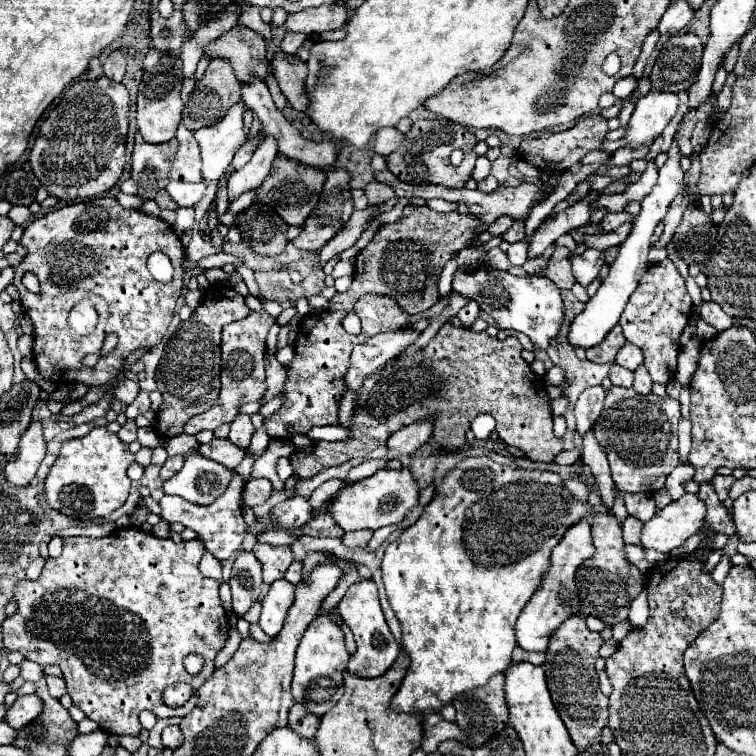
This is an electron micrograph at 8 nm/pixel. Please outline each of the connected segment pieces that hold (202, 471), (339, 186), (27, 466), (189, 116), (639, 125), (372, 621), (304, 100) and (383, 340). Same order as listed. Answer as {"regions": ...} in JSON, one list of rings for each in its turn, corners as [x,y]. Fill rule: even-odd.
{"regions":[[[[194,452],[186,458],[184,468],[164,482],[164,492],[206,506],[224,494],[232,476],[230,468]]],[[[344,170],[328,172],[326,184],[324,184],[322,194],[320,194],[320,202],[316,204],[316,208],[312,210],[312,214],[304,222],[298,238],[292,244],[300,250],[306,250],[306,252],[318,252],[330,238],[334,238],[342,230],[342,226],[348,222],[352,210],[354,210],[354,202],[352,202],[352,196],[350,196],[350,176],[348,176],[348,172],[344,172]]],[[[32,420],[28,430],[24,430],[18,452],[8,460],[6,464],[6,478],[14,486],[28,486],[28,482],[34,478],[42,458],[46,454],[46,440],[42,436],[42,422]]],[[[214,58],[210,60],[204,76],[196,82],[184,110],[182,110],[182,126],[190,132],[206,126],[204,118],[196,116],[220,116],[224,118],[226,110],[234,102],[240,100],[240,80],[234,76],[234,70],[228,60]]],[[[648,92],[646,96],[638,98],[636,110],[628,122],[628,134],[622,140],[608,142],[602,150],[618,150],[618,148],[638,148],[660,136],[670,118],[678,110],[678,96],[672,92]]],[[[358,580],[356,584],[352,584],[348,588],[348,592],[344,594],[344,598],[340,600],[338,612],[340,612],[342,620],[348,624],[348,628],[352,630],[356,646],[358,646],[356,654],[350,656],[350,660],[348,660],[348,672],[358,674],[362,678],[382,676],[396,660],[400,646],[394,640],[394,636],[384,620],[384,614],[382,614],[380,602],[378,602],[378,588],[376,588],[374,580]]],[[[278,52],[272,60],[274,66],[274,76],[278,80],[278,86],[282,90],[282,94],[286,96],[286,100],[290,102],[290,106],[298,112],[304,112],[308,108],[308,96],[304,90],[304,82],[306,82],[306,62],[302,62],[296,56],[288,56],[284,52]]],[[[404,328],[396,332],[376,334],[368,338],[368,342],[356,346],[350,356],[350,368],[344,376],[346,390],[358,390],[368,374],[372,374],[376,368],[384,366],[388,360],[402,354],[404,348],[414,344],[418,336],[420,336],[418,332]]]]}

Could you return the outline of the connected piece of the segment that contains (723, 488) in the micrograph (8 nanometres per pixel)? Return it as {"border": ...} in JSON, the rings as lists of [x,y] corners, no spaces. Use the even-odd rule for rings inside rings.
{"border":[[[716,476],[712,480],[712,486],[714,486],[714,490],[716,490],[716,494],[718,494],[718,498],[722,502],[728,498],[728,492],[730,492],[732,482],[734,482],[734,476]]]}

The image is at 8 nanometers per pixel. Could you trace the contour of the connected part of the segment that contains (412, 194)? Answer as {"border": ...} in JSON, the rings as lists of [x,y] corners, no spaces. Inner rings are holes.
{"border":[[[390,170],[374,172],[374,178],[376,178],[378,182],[382,182],[382,184],[392,186],[392,190],[396,192],[398,198],[424,198],[424,200],[430,200],[430,198],[442,198],[442,200],[464,202],[464,204],[470,208],[472,216],[478,218],[478,220],[482,222],[482,224],[476,228],[476,234],[474,234],[474,236],[470,238],[470,242],[468,242],[470,248],[478,248],[478,250],[484,250],[484,244],[478,244],[478,236],[480,236],[484,230],[488,230],[488,226],[490,226],[496,218],[500,218],[502,214],[508,214],[508,216],[512,216],[514,220],[516,220],[516,218],[526,218],[528,212],[530,212],[532,206],[534,206],[534,200],[540,200],[540,198],[542,198],[542,194],[540,194],[540,186],[534,186],[534,184],[520,184],[520,186],[516,186],[516,188],[498,186],[492,194],[484,194],[484,192],[468,190],[468,188],[458,188],[458,190],[454,190],[454,188],[444,188],[444,186],[412,186],[412,184],[406,184],[406,182],[402,182],[400,178],[396,178]]]}

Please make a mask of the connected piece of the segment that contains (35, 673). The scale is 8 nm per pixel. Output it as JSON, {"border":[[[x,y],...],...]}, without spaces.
{"border":[[[24,660],[24,662],[20,664],[20,676],[22,676],[24,680],[38,682],[38,680],[40,680],[40,674],[44,674],[44,672],[42,672],[42,666],[38,666],[36,662]]]}

